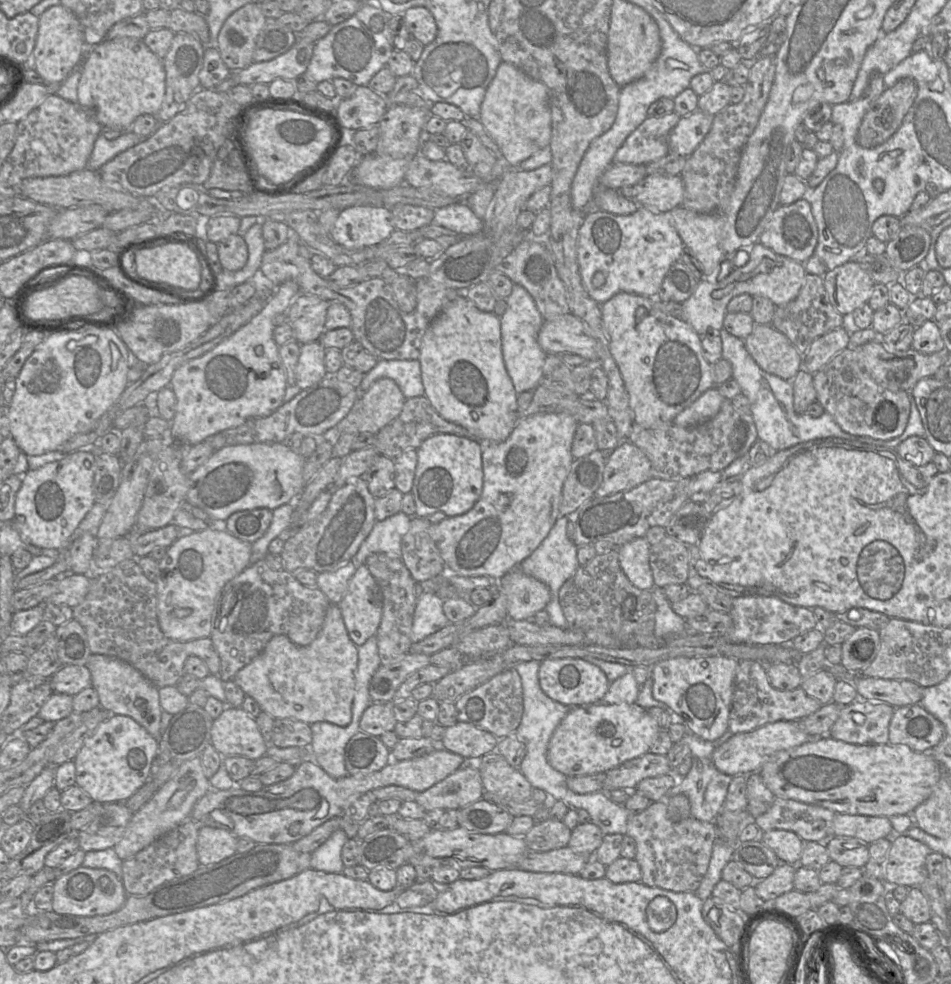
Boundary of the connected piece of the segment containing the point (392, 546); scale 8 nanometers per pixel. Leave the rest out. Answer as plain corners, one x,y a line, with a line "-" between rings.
399,512
383,521
376,521
368,537
362,542
354,561
365,564
373,553
384,553
391,558
402,560
401,542
408,532
411,517

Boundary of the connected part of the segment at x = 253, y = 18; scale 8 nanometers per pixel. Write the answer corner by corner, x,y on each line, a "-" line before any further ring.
257,2
244,5
226,19
218,35
218,50
231,71
253,63
256,39
267,22

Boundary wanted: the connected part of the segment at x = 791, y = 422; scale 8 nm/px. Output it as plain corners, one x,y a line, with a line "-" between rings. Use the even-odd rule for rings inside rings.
724,328
720,330
719,336
722,340
722,358
730,362
733,369
732,378
739,384
741,393
750,401
750,411
756,426
757,437
759,440
766,442
771,447
772,452
778,452
800,443
821,438
844,438
874,446
875,448
896,448
910,436
924,437
925,435
920,413
911,392
908,393
910,415
907,426
900,436
890,440
874,439
869,436
847,433
840,428
834,418
827,412
817,418
811,417
806,413
796,413
793,406
792,384
762,370
748,353
744,340
731,335

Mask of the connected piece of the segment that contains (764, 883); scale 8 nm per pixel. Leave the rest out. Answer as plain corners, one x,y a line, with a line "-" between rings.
780,863
766,878
753,884
758,897
772,903
777,897
794,890
794,876
797,865

